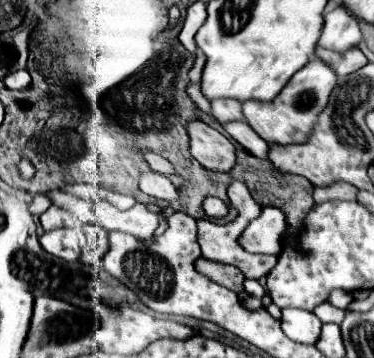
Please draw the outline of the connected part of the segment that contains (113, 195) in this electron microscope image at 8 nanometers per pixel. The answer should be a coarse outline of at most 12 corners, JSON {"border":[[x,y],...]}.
{"border":[[109,192],[107,200],[119,210],[131,208],[133,198]]}

